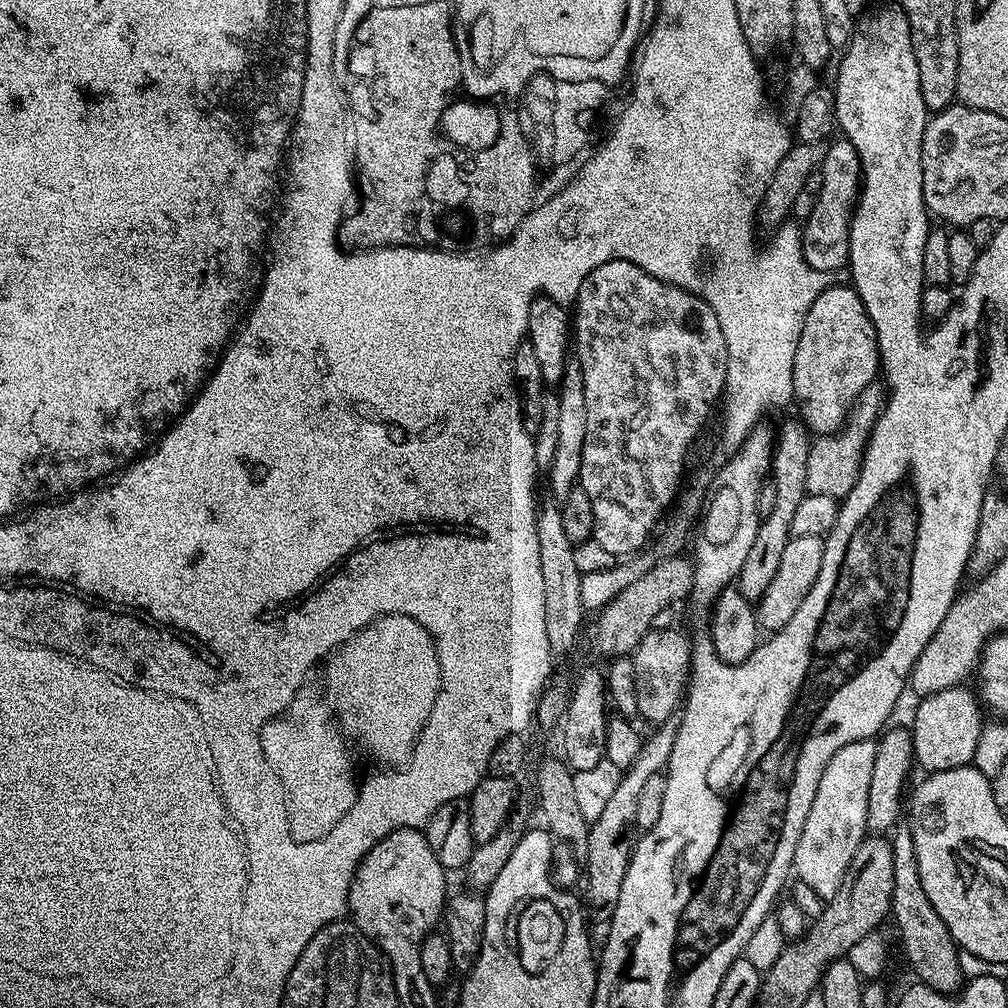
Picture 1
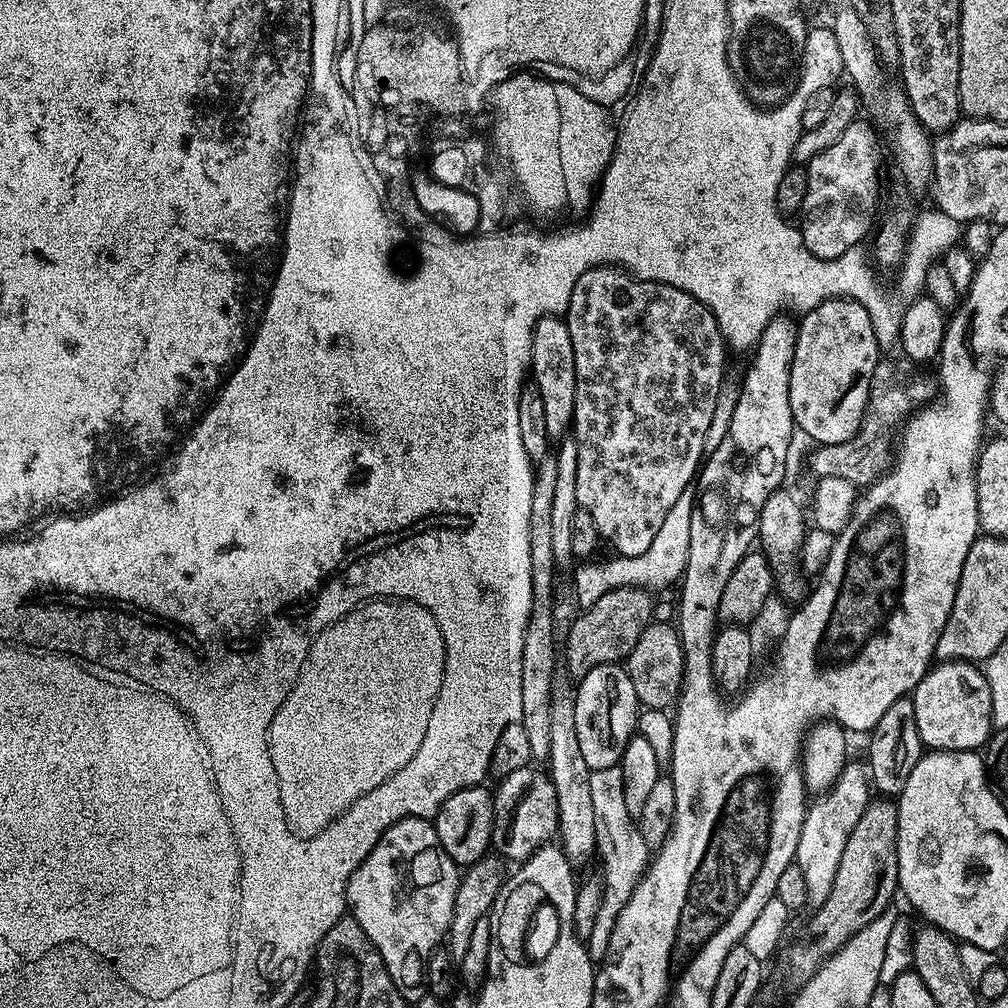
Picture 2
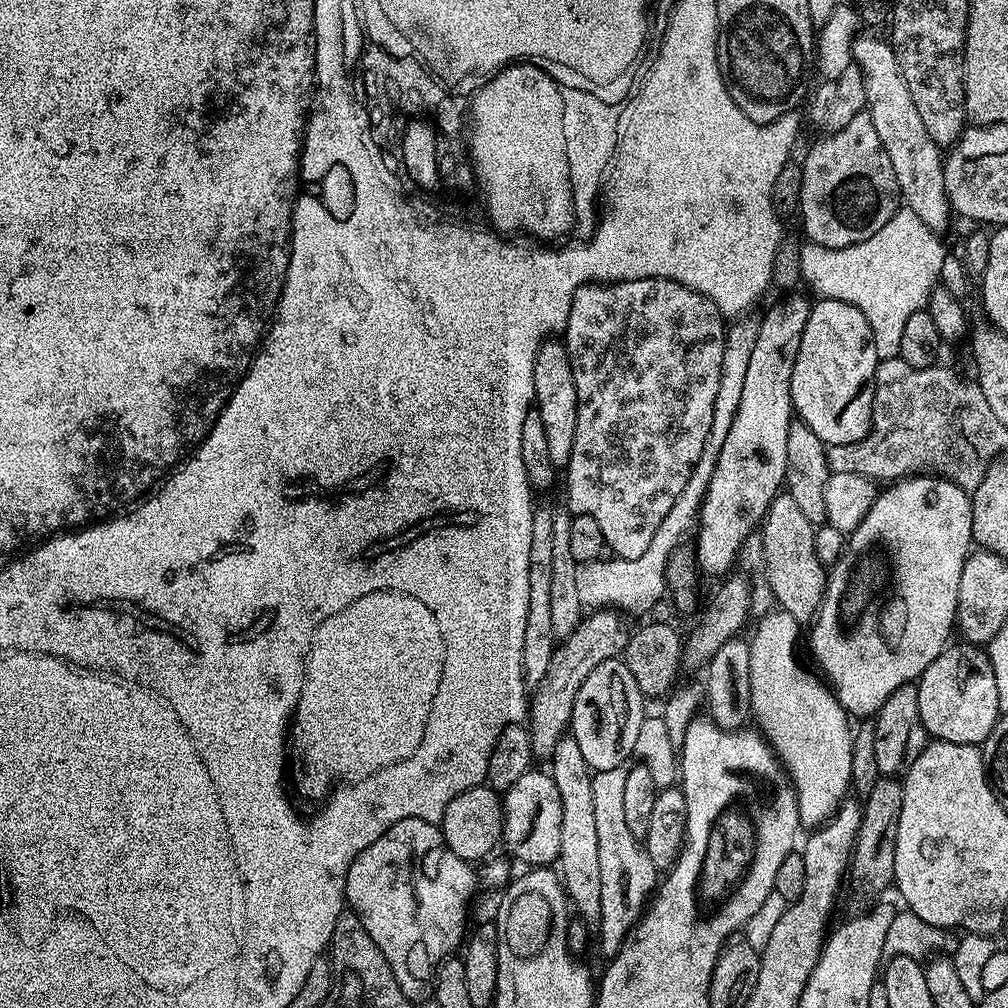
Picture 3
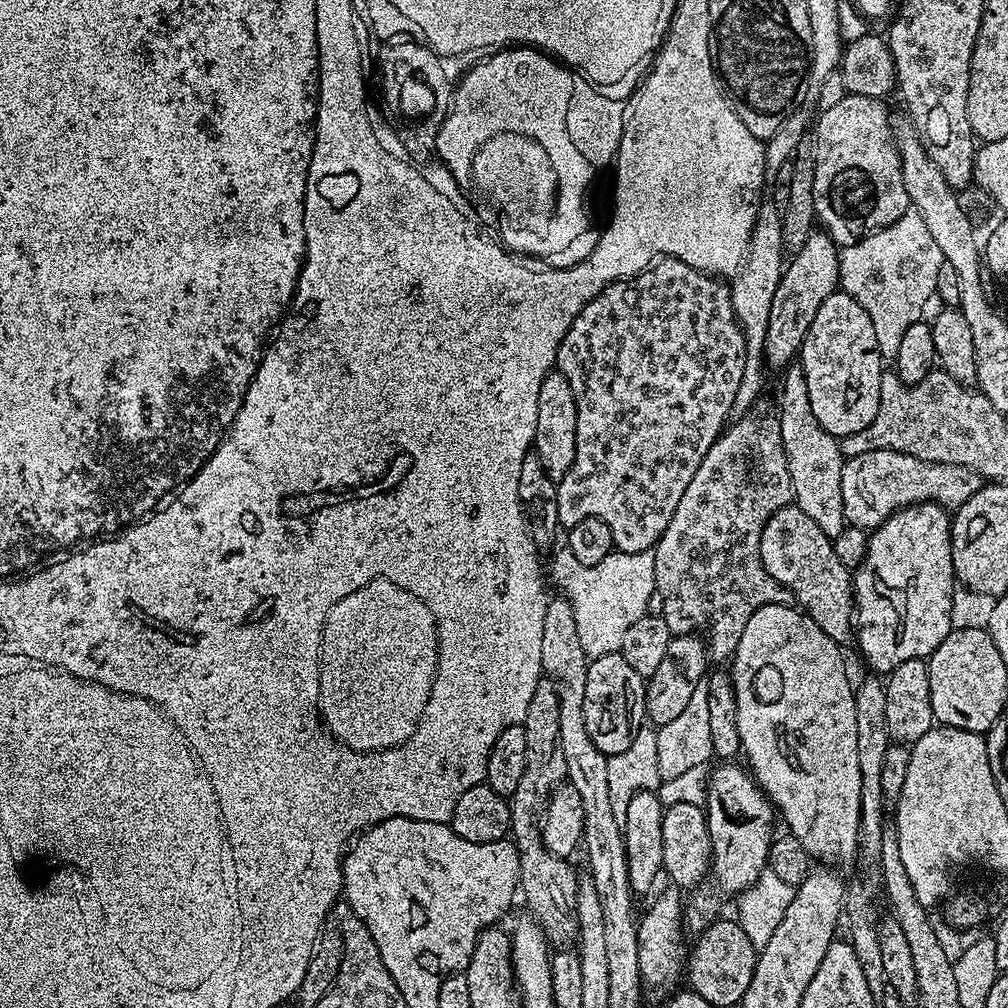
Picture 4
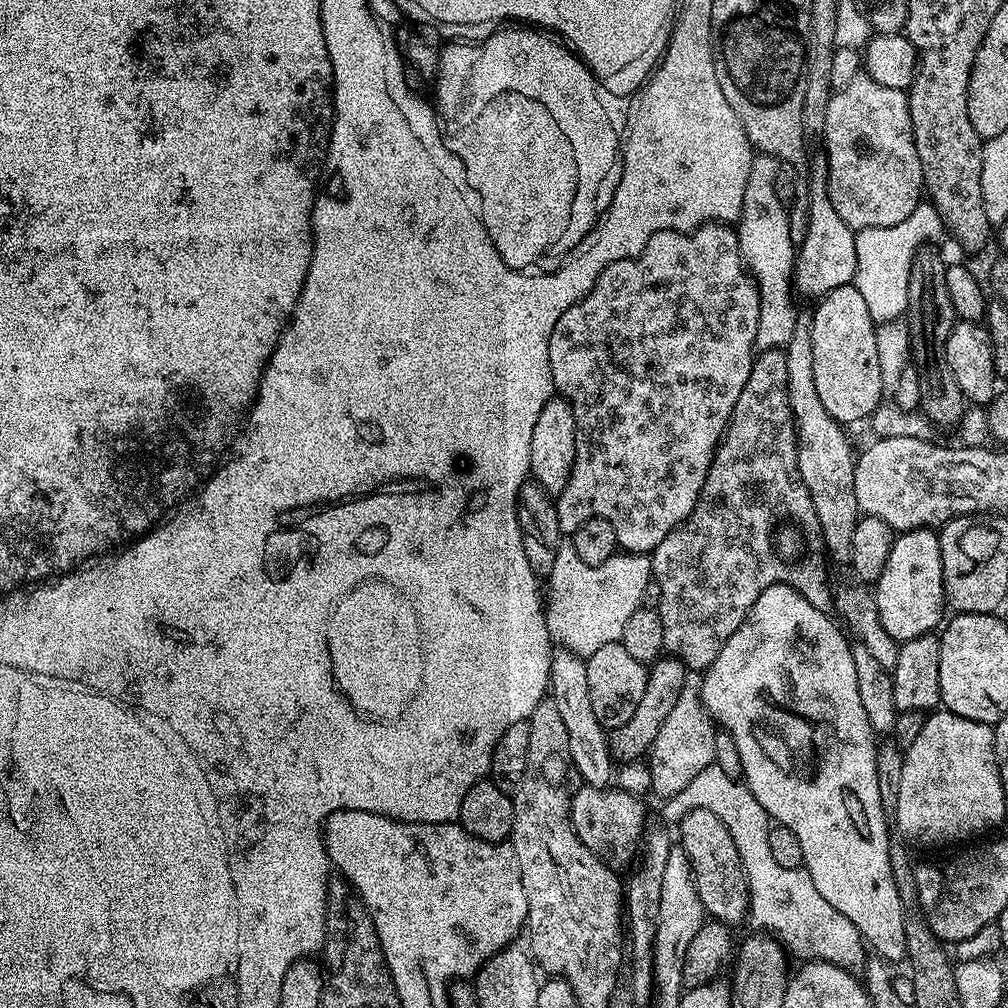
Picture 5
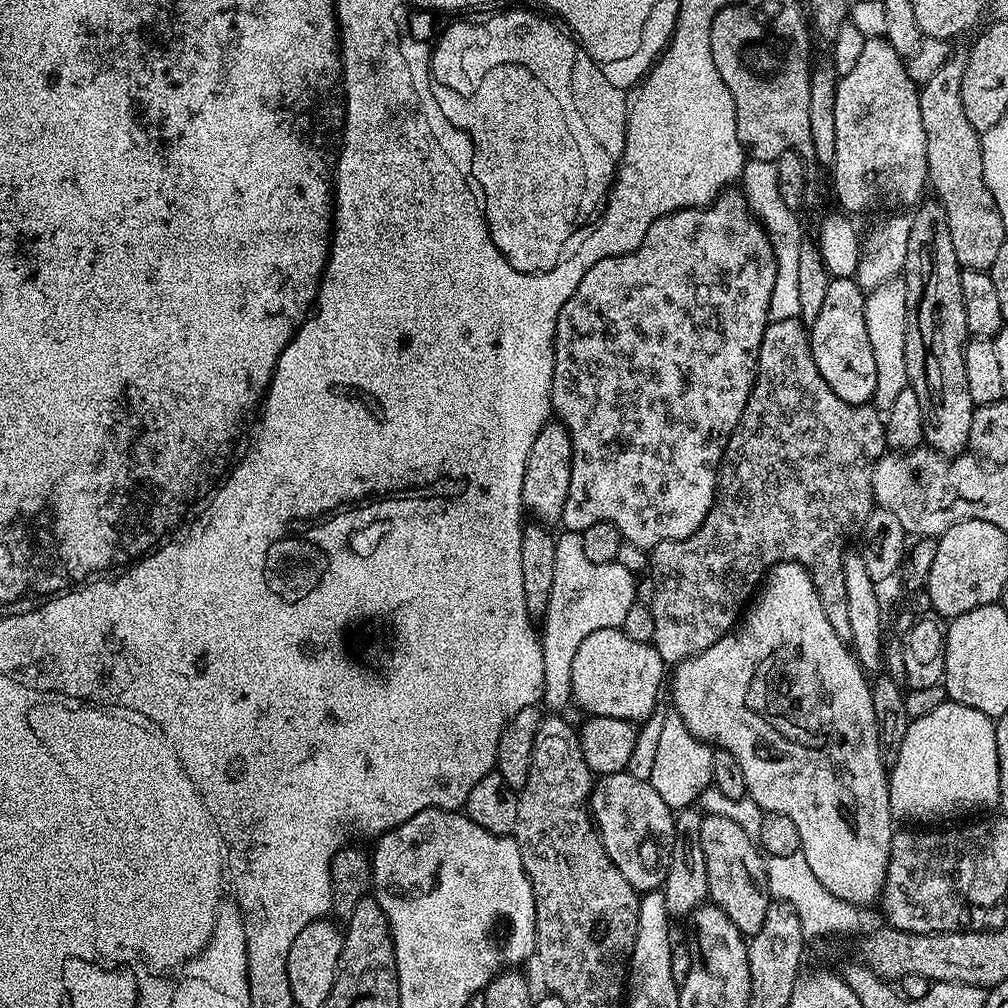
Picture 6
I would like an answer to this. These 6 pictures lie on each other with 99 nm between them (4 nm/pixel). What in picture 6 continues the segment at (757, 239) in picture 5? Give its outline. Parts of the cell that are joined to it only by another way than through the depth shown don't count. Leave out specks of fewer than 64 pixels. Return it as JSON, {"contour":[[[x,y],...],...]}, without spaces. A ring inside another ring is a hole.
{"contour":[[[745,159],[742,184],[745,184],[743,187],[753,205],[772,204],[768,208],[768,217],[763,217],[762,220],[776,251],[776,277],[774,278],[774,294],[770,294],[769,321],[799,317],[798,256],[802,237],[800,237],[800,224],[796,221],[797,213],[780,203],[780,195],[776,189],[776,166],[773,161]]]}

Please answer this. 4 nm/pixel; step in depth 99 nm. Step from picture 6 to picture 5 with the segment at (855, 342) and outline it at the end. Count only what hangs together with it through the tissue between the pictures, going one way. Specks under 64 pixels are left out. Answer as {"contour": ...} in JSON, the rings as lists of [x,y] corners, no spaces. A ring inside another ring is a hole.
{"contour":[[[856,285],[838,286],[819,297],[812,315],[814,352],[814,384],[830,418],[843,426],[867,421],[880,407],[885,395],[882,386],[882,370],[878,370],[878,342],[875,320],[870,318],[870,309]]]}

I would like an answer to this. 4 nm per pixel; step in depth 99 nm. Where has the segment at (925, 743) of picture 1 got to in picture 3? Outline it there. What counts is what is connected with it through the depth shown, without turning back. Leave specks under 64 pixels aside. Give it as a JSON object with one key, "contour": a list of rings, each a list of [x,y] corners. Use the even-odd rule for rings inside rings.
{"contour":[[[959,643],[945,648],[921,674],[916,684],[918,714],[932,740],[980,746],[1002,715],[998,687],[987,651],[974,644]]]}

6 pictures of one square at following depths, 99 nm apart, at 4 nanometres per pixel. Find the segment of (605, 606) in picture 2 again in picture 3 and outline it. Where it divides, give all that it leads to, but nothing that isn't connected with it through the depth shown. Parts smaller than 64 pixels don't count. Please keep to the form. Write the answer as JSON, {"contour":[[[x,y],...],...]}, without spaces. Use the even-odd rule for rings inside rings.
{"contour":[[[592,610],[581,619],[580,624],[572,634],[555,645],[550,664],[546,669],[546,676],[537,684],[530,696],[530,703],[526,708],[526,727],[530,734],[530,746],[533,757],[550,758],[555,752],[559,740],[566,735],[566,731],[572,722],[572,711],[574,710],[574,698],[578,698],[578,690],[582,690],[582,682],[586,682],[590,670],[602,662],[619,657],[626,645],[630,635],[630,628],[624,625],[625,617],[616,610]]]}

